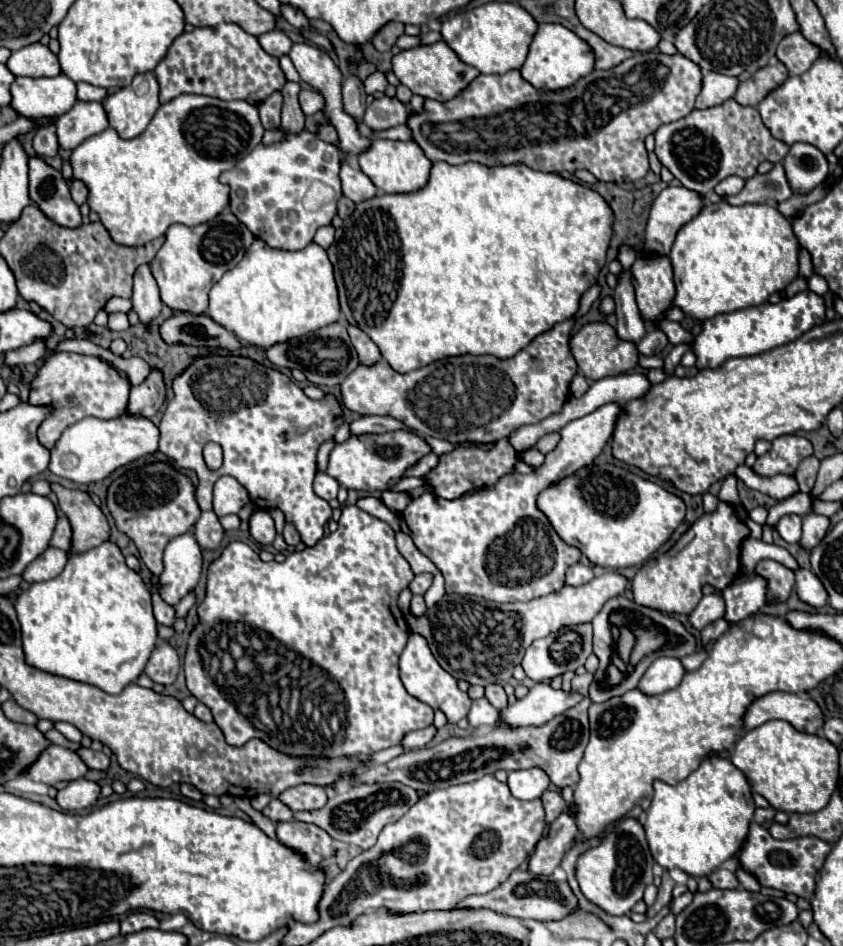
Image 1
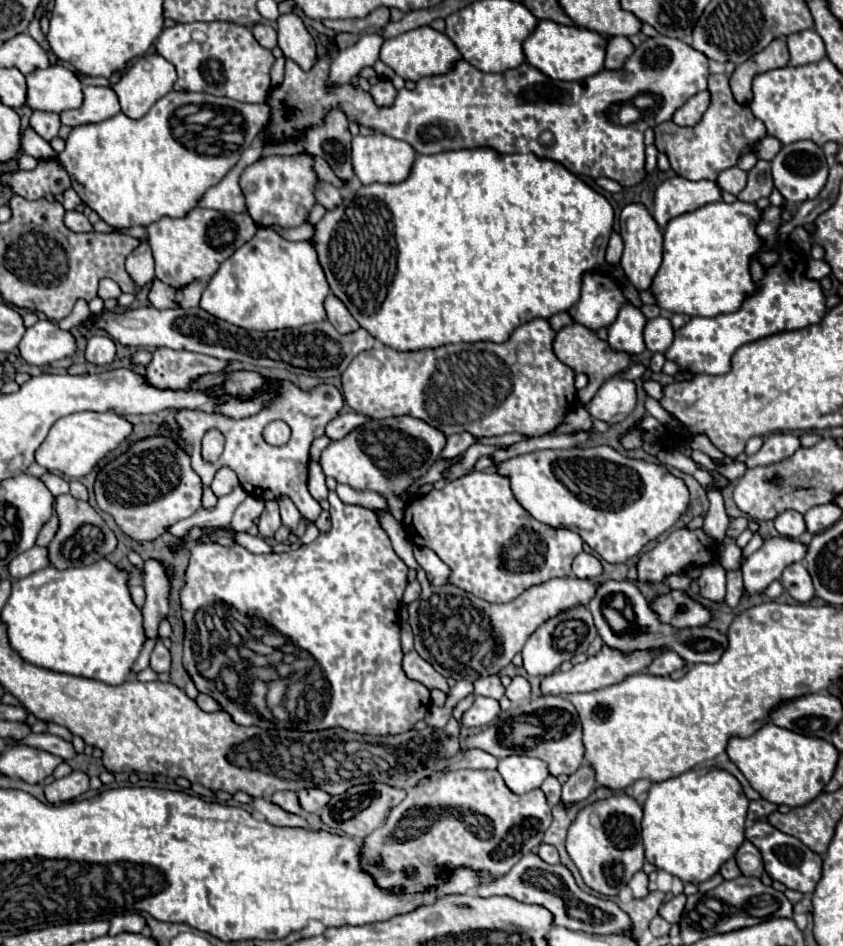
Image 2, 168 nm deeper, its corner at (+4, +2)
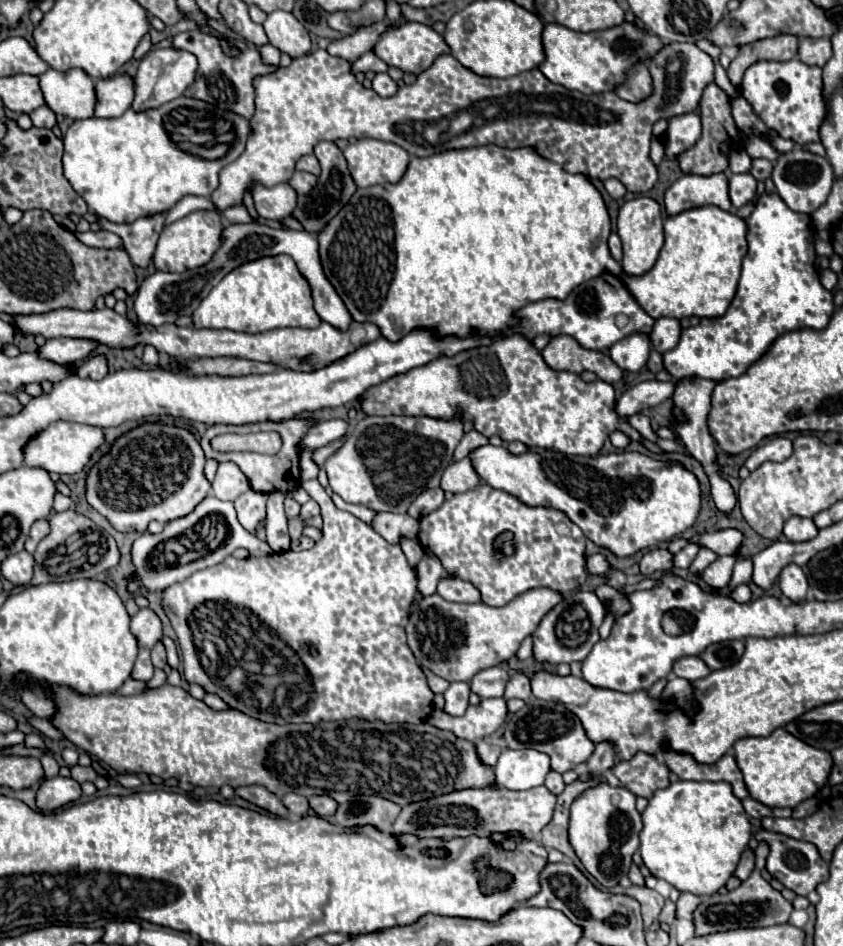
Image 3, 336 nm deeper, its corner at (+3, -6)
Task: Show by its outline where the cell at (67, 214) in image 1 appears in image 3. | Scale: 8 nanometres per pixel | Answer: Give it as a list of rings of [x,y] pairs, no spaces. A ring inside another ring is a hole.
[[[98,230],[98,232],[74,232],[76,238],[86,244],[86,246],[98,246],[98,248],[118,248],[122,246],[122,240],[112,234],[112,232],[106,232],[106,230]]]

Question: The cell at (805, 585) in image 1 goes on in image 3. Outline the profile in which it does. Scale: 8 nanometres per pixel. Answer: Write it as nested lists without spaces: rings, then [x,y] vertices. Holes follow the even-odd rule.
[[[788,564],[778,576],[778,584],[786,598],[790,598],[792,602],[804,602],[806,590],[808,590],[808,580],[800,566]]]

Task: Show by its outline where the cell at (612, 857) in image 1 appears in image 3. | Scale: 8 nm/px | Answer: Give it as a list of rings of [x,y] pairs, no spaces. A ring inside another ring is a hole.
[[[598,784],[586,790],[572,802],[570,808],[570,844],[588,870],[606,890],[614,888],[620,876],[630,872],[632,856],[638,850],[638,834],[642,830],[642,818],[636,810],[636,796],[630,790],[614,788],[610,784]]]

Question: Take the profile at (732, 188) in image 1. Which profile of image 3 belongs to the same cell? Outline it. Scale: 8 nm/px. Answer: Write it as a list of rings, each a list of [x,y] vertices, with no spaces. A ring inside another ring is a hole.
[[[730,174],[728,178],[728,190],[730,190],[730,200],[736,208],[748,204],[754,194],[756,194],[756,180],[752,174]]]

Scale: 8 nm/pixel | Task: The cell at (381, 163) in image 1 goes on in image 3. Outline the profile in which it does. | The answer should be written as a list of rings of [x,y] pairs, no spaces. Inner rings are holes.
[[[360,138],[344,150],[348,160],[348,170],[358,188],[368,188],[374,184],[396,184],[410,162],[410,154],[390,142]]]

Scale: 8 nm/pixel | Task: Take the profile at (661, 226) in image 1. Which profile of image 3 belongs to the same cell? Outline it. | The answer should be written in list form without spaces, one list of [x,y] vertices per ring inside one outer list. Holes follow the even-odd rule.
[[[686,174],[666,190],[664,206],[668,216],[676,216],[684,210],[700,206],[718,206],[722,210],[732,210],[732,202],[728,198],[728,178],[726,174],[718,176]]]

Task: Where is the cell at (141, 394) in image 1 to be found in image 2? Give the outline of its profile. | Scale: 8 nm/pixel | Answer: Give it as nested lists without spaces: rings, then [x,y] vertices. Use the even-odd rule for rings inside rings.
[[[157,348],[145,370],[145,378],[157,388],[185,388],[203,374],[217,374],[227,368],[227,360],[217,360],[205,354]]]

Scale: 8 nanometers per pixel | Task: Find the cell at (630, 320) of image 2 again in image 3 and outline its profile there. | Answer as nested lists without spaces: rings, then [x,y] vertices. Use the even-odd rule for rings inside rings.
[[[634,332],[610,348],[610,358],[628,372],[638,372],[650,354],[650,338],[642,332]]]

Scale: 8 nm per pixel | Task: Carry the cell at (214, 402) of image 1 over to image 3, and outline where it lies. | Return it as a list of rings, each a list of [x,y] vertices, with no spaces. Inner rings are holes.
[[[290,418],[290,420],[282,420],[282,422],[262,422],[262,424],[254,424],[254,426],[210,426],[206,430],[206,434],[200,438],[200,446],[206,454],[208,460],[216,460],[216,462],[234,462],[238,464],[238,468],[246,474],[246,478],[250,480],[252,490],[262,492],[262,494],[272,494],[272,492],[294,492],[300,486],[300,442],[304,438],[304,434],[316,424],[314,418]],[[260,430],[276,430],[282,436],[282,448],[278,454],[268,456],[268,454],[254,454],[254,452],[214,452],[210,448],[210,438],[216,434],[226,434],[226,432],[236,432],[236,434],[250,434],[250,432],[260,432]]]

